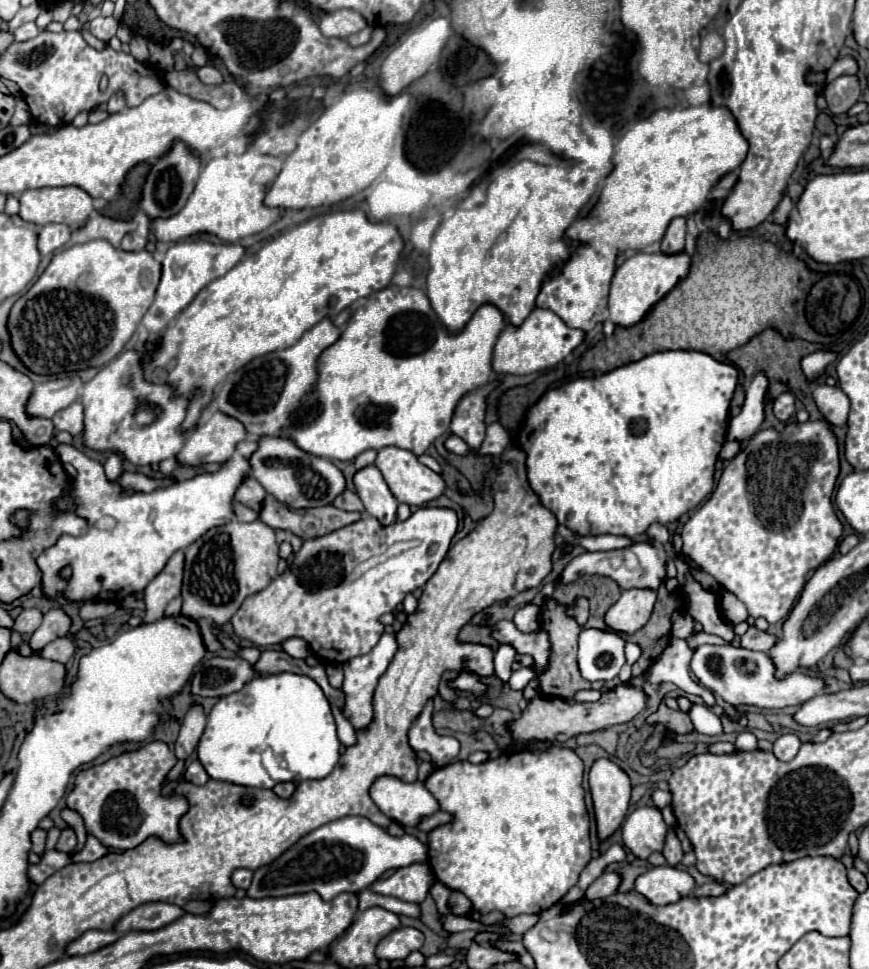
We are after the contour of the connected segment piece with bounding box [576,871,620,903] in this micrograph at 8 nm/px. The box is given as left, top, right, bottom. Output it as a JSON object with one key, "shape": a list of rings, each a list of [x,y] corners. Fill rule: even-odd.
{"shape":[[[606,871],[606,873],[602,873],[602,875],[600,875],[600,877],[586,889],[584,897],[582,897],[580,901],[576,901],[576,903],[592,901],[592,899],[598,899],[598,897],[608,897],[608,895],[612,895],[612,893],[616,891],[618,883],[620,883],[620,877],[618,877],[616,873]]]}

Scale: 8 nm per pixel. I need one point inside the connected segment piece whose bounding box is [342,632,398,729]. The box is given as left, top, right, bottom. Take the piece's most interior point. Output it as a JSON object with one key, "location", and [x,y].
{"location":[361,674]}

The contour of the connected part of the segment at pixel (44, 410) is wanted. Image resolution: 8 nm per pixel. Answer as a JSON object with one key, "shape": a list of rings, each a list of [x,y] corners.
{"shape":[[[68,377],[34,385],[34,391],[26,401],[26,415],[50,419],[56,411],[76,401],[80,383],[78,377]]]}

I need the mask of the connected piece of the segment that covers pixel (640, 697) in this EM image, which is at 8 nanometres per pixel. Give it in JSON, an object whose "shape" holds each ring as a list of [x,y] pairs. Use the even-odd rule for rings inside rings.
{"shape":[[[618,685],[612,691],[604,691],[600,701],[596,703],[568,703],[560,697],[544,697],[536,695],[528,707],[524,709],[522,717],[508,723],[508,731],[512,733],[514,741],[524,741],[524,747],[530,747],[538,741],[568,741],[580,733],[590,733],[598,729],[606,729],[618,723],[628,723],[634,715],[638,715],[646,707],[646,697],[640,689]]]}

